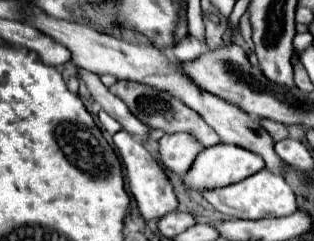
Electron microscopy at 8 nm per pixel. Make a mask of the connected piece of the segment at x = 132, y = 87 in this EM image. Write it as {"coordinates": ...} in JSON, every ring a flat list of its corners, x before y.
{"coordinates":[[119,80,109,88,115,96,119,96,129,110,133,112,135,118,139,118,143,124,147,124,149,128,157,128,163,130,165,134,175,134,175,132,185,132,195,136,203,146,213,146,219,144,219,136,215,134,215,130,211,130,211,126,199,116,195,114,195,110,191,110,189,106,185,106,179,98,171,96,165,90,157,90,155,86,147,86,147,84,139,84,139,82,127,82,127,80]]}

